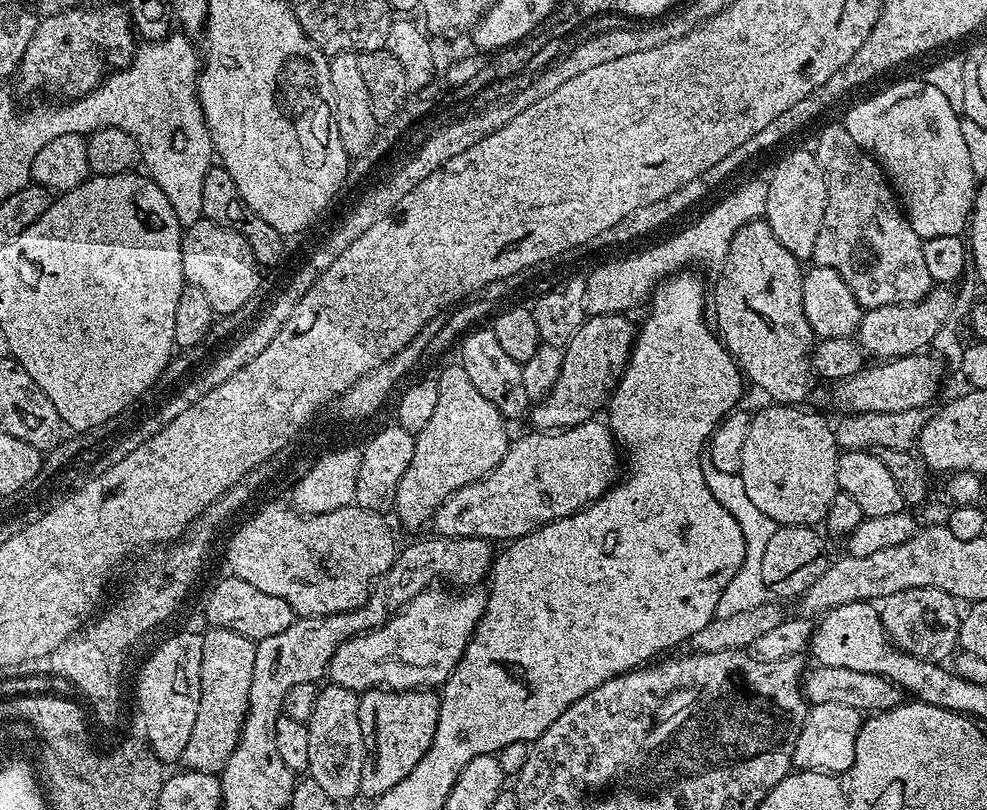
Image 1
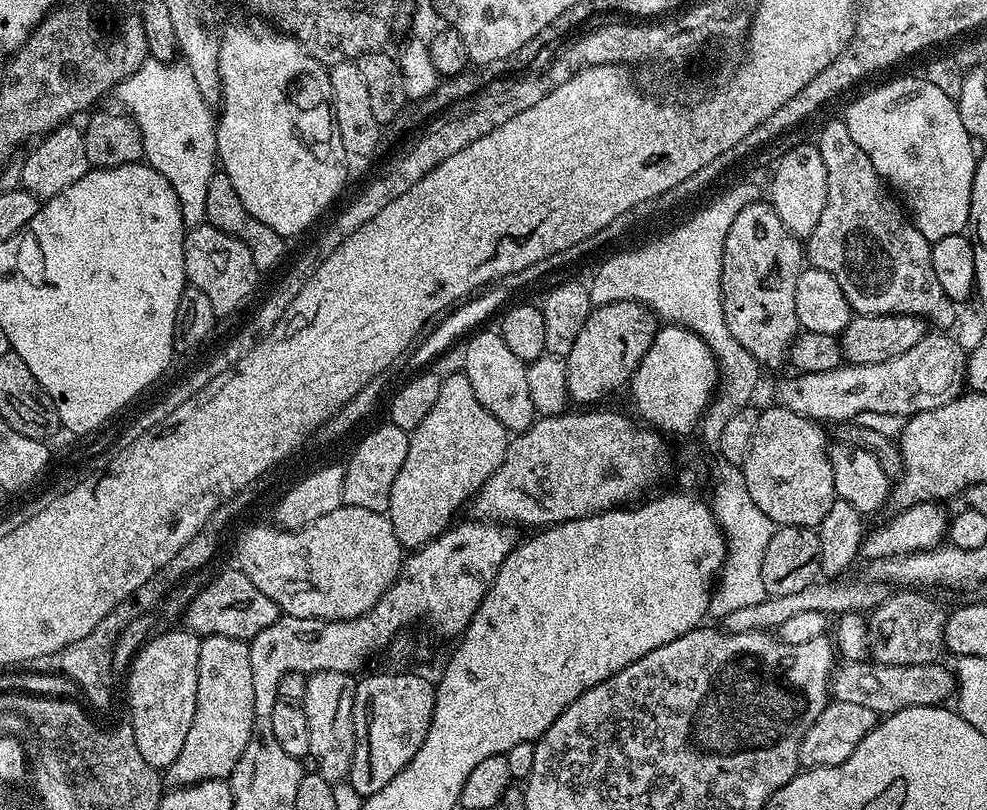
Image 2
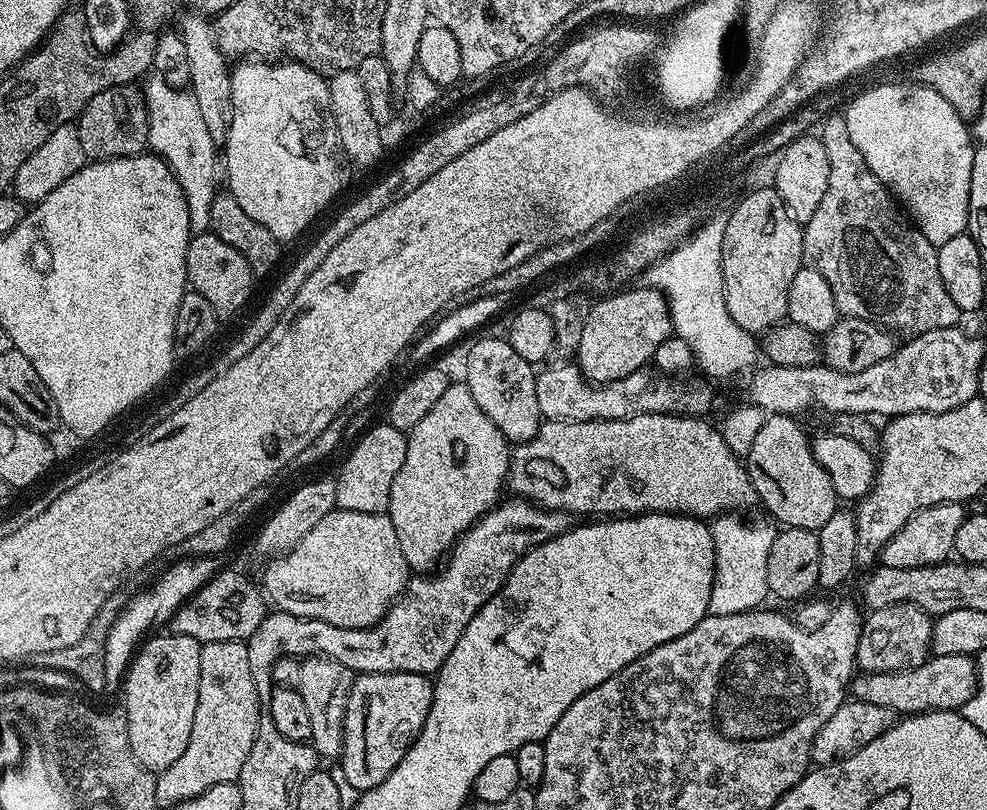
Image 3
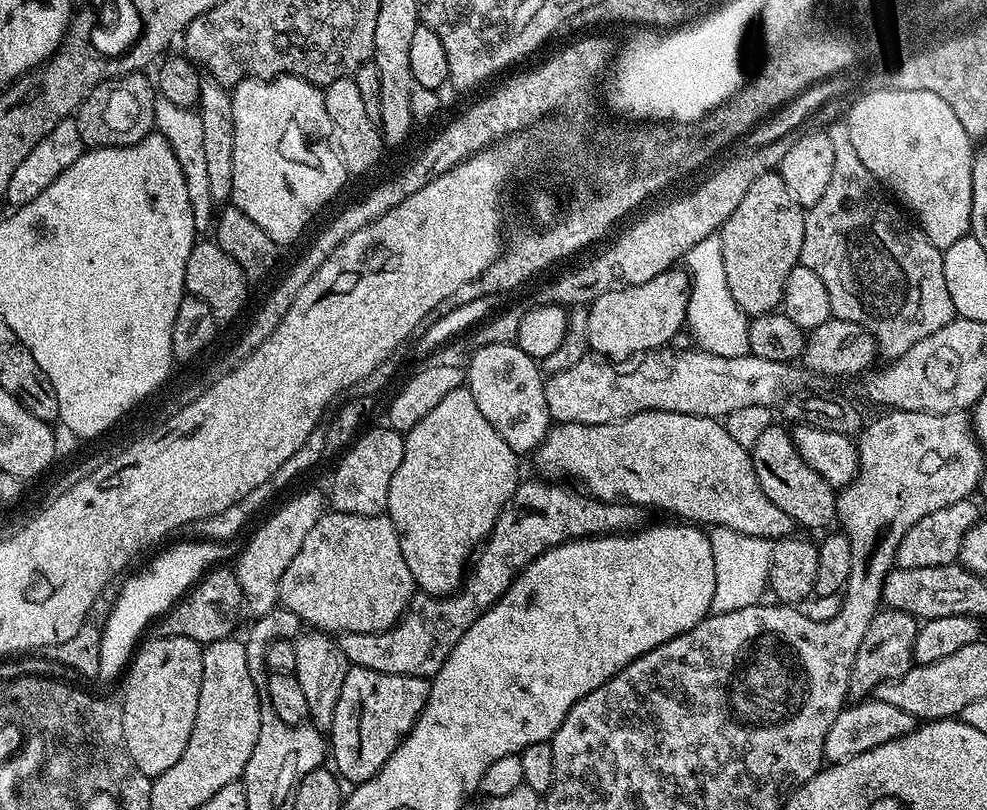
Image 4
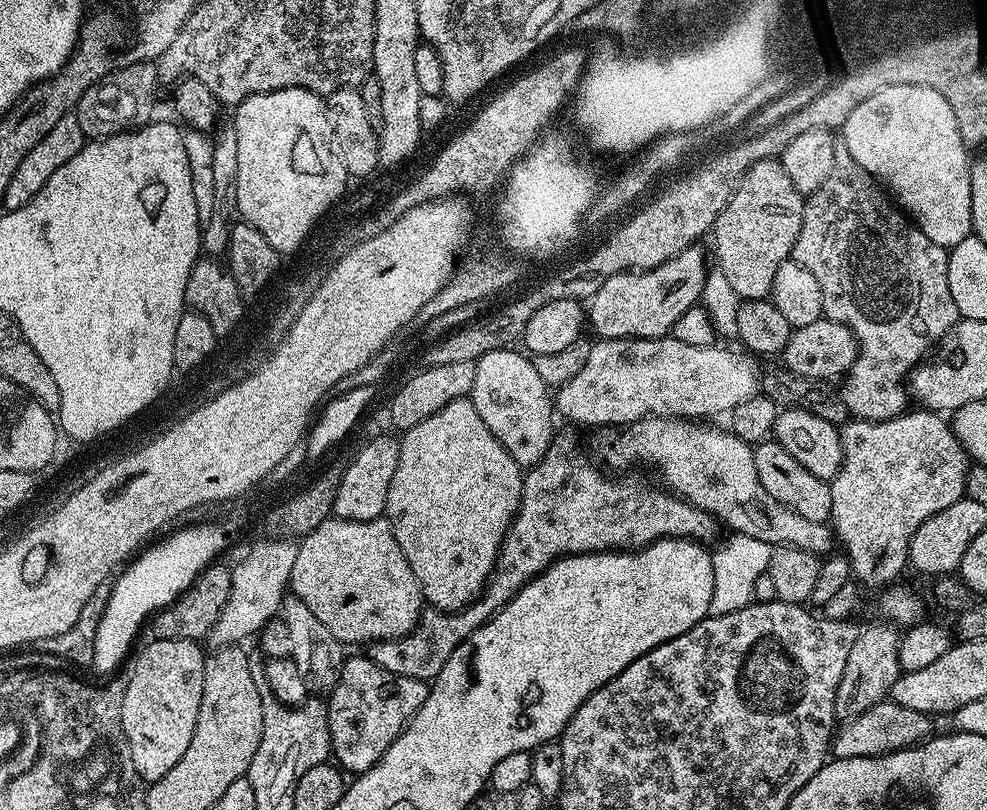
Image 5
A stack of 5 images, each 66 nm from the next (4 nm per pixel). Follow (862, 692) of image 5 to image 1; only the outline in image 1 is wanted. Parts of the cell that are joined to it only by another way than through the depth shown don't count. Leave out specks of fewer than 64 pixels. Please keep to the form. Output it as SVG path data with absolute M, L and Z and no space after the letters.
M918 586L910 590L898 590L898 594L890 594L879 601L878 611L884 632L893 645L897 644L900 652L909 652L919 660L944 662L957 651L958 633L960 631L961 613L956 612L958 601L955 596L946 594L946 590L938 590L934 586Z

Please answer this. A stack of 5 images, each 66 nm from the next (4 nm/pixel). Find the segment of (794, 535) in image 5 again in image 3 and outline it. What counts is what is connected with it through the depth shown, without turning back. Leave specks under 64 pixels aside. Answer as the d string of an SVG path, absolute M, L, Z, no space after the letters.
M636 412L631 415L632 416L626 417L625 420L620 420L621 418L613 418L610 420L544 420L543 423L541 423L538 434L534 434L534 438L530 438L524 444L515 445L515 447L511 449L510 459L508 462L508 475L506 477L506 484L510 489L510 492L512 488L511 495L513 497L526 500L530 504L536 504L539 508L547 508L553 512L567 512L569 514L575 514L575 512L577 512L577 514L580 515L580 518L616 518L621 514L624 516L639 516L645 512L675 512L681 516L711 518L713 516L723 516L728 513L744 514L747 513L747 508L752 508L754 506L757 507L758 501L756 499L756 491L754 490L754 486L748 477L748 470L745 461L731 452L729 446L727 446L726 442L723 440L721 429L717 427L716 424L715 426L712 424L707 424L707 422L704 421L704 418L701 418L700 416L689 416L687 414L669 414L667 412Z

